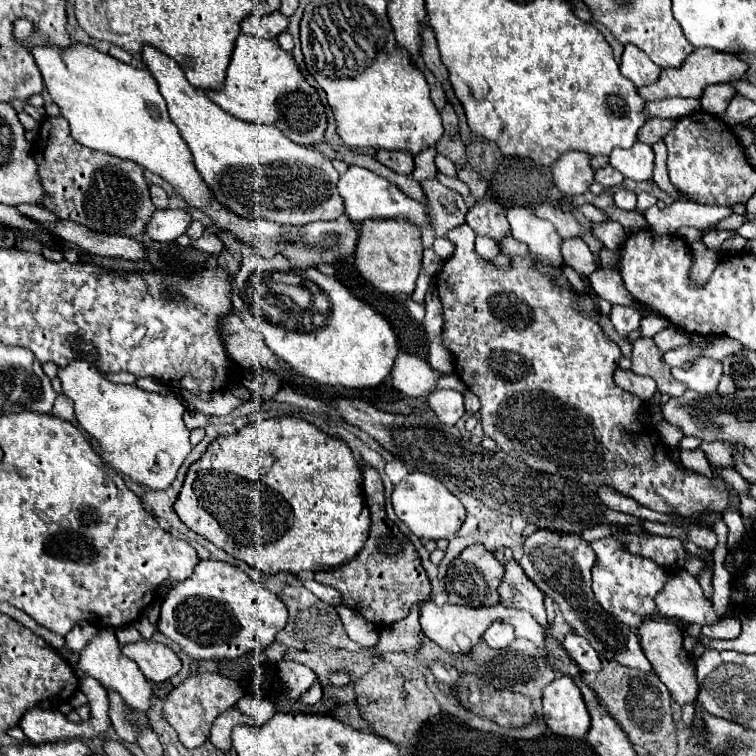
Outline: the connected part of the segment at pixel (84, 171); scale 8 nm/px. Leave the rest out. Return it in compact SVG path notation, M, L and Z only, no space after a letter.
M48 116L42 120L34 138L32 156L38 164L40 184L46 194L42 206L58 218L78 222L104 234L140 236L146 230L146 224L156 208L150 200L142 168L136 162L116 160L114 156L80 146L72 140L68 120L64 120L64 116Z

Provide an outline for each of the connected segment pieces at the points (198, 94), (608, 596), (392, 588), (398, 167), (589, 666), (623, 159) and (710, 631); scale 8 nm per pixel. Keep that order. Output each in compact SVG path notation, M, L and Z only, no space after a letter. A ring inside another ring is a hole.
M144 46L142 60L146 68L150 70L150 74L156 78L160 92L166 98L170 118L178 126L182 138L188 142L200 176L204 178L204 182L210 186L210 190L220 198L220 202L228 210L244 218L266 218L278 224L296 224L296 226L316 222L316 220L334 220L344 214L344 204L336 188L340 174L334 170L332 162L324 154L320 154L314 148L294 144L276 126L244 122L244 120L230 116L220 106L216 106L206 96L204 90L194 88L186 80L180 66L172 58L158 52L156 48Z
M616 538L594 540L592 548L596 552L596 564L592 568L592 590L594 590L598 604L608 614L616 616L620 622L624 622L626 626L632 626L632 628L638 628L640 620L644 620L648 616L648 618L658 618L658 620L678 624L680 630L686 630L686 624L676 620L676 618L656 616L654 596L656 596L656 592L660 592L660 588L668 580L670 572L666 568L658 566L656 562L652 562L648 558L640 558L640 556L626 552Z
M366 464L362 472L364 472L366 502L370 506L370 516L372 516L368 540L352 562L340 568L316 572L314 578L326 586L340 590L344 598L344 606L352 608L354 612L360 612L360 616L364 616L366 620L372 620L372 624L376 624L378 628L384 628L406 618L414 602L428 600L432 586L426 570L422 568L422 562L414 544L400 532L400 528L396 528L396 524L390 522L390 518L386 518L384 486L382 486L380 474Z
M378 150L376 158L398 174L410 174L414 170L414 156L404 150Z
M568 632L562 646L568 652L570 660L574 660L582 672L600 672L600 668L602 668L600 658L588 640L584 640L582 636L578 636L574 632Z
M636 142L628 150L614 148L610 154L610 164L630 180L652 180L654 172L652 146Z
M722 618L716 624L702 626L702 634L710 638L736 638L740 634L740 618Z

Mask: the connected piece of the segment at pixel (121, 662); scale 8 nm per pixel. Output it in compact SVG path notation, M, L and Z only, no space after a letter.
M98 628L98 634L82 648L80 652L80 664L76 666L76 674L82 676L92 676L96 678L104 688L112 688L116 690L126 704L130 704L134 710L138 712L148 712L150 710L150 698L152 698L152 690L150 684L146 682L146 678L142 676L142 672L138 670L136 662L126 658L120 652L120 644L116 640L114 628Z

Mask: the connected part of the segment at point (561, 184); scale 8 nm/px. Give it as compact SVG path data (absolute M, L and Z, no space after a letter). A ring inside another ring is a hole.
M570 150L562 154L552 166L552 178L562 194L568 194L568 196L586 194L594 184L590 154L578 152L578 150Z

